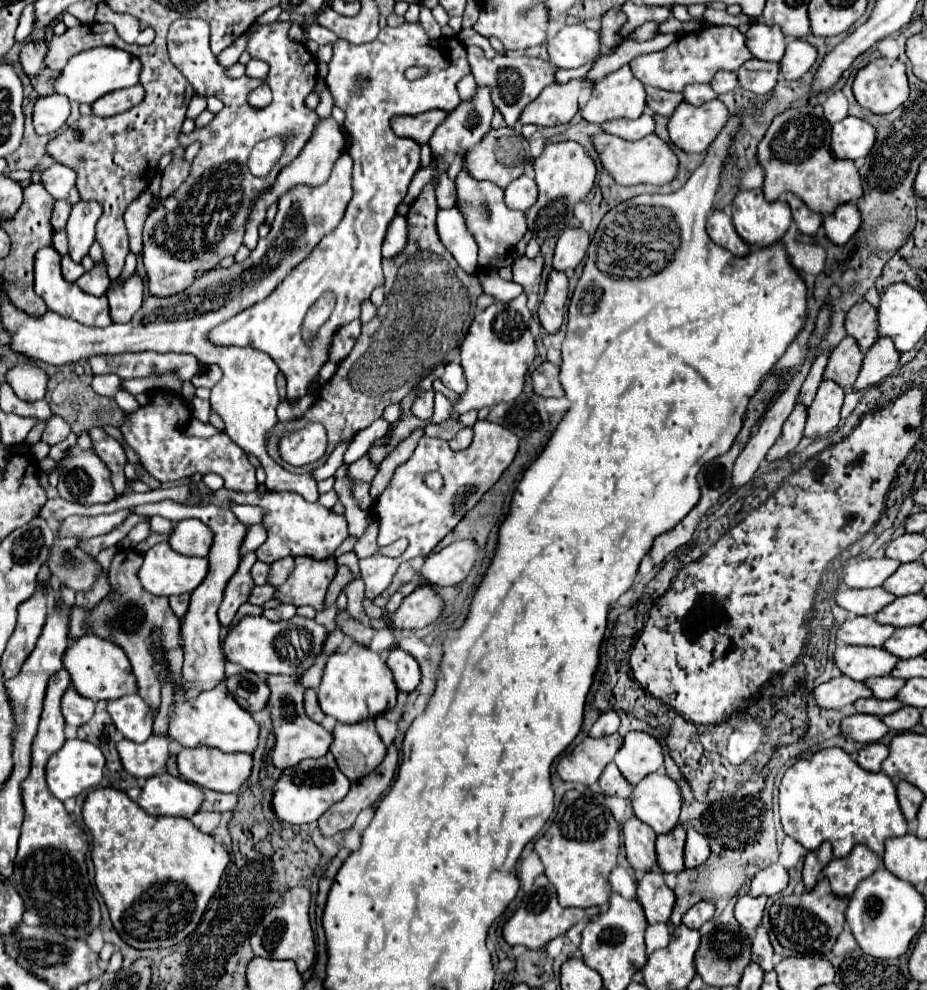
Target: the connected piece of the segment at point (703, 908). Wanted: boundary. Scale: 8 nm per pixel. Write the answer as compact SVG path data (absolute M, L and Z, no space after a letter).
M699 901L683 915L683 925L687 925L689 929L699 929L705 921L713 917L713 913L715 913L715 905L711 901Z

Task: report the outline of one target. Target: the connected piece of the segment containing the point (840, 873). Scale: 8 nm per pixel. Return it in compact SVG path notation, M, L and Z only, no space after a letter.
M855 845L851 855L843 859L831 859L823 873L831 881L831 889L835 891L835 895L849 897L863 879L875 873L879 865L881 865L879 855L875 855L865 845Z

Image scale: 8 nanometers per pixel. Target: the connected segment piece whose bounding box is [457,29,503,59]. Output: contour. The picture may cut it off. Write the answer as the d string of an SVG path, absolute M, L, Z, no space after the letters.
M463 29L463 31L457 35L457 39L459 39L465 47L469 47L469 45L477 45L477 47L481 47L487 59L493 59L493 57L497 57L497 55L503 55L503 53L497 53L497 51L491 47L489 39L481 37L481 35L475 33L473 29Z

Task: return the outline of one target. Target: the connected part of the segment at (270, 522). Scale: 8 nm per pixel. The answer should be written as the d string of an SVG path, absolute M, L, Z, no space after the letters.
M219 489L213 493L211 503L219 507L229 507L230 503L247 503L261 507L265 511L263 515L263 527L267 531L267 541L255 551L259 561L273 563L283 557L297 557L297 555L309 555L315 559L325 559L335 553L335 549L349 537L347 531L347 519L343 515L335 515L333 511L325 509L319 503L309 503L297 493L271 493L265 495L259 493L231 493L227 489Z

